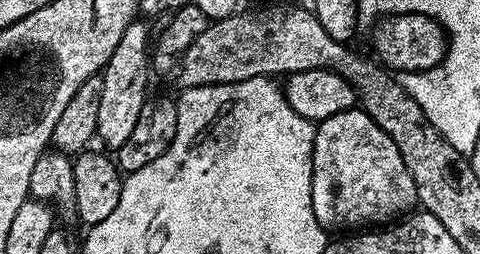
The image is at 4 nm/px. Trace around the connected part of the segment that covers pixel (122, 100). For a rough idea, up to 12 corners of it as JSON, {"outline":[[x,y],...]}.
{"outline":[[133,19],[102,70],[96,137],[115,151],[150,100],[150,37]]}

